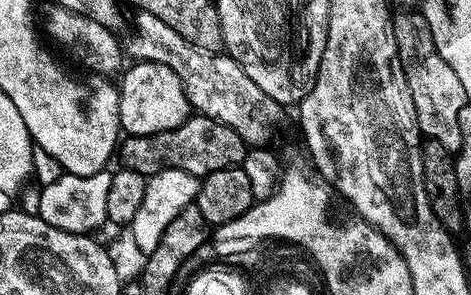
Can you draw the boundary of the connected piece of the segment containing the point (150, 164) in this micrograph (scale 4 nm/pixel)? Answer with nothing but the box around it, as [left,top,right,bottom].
[119,116,247,180]

